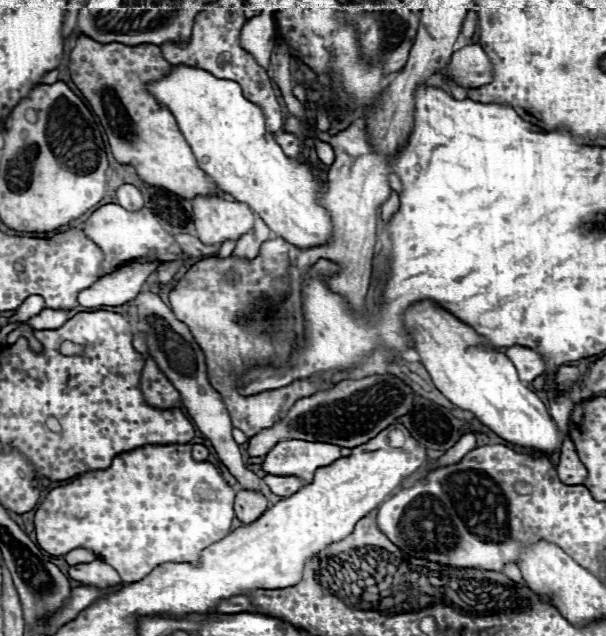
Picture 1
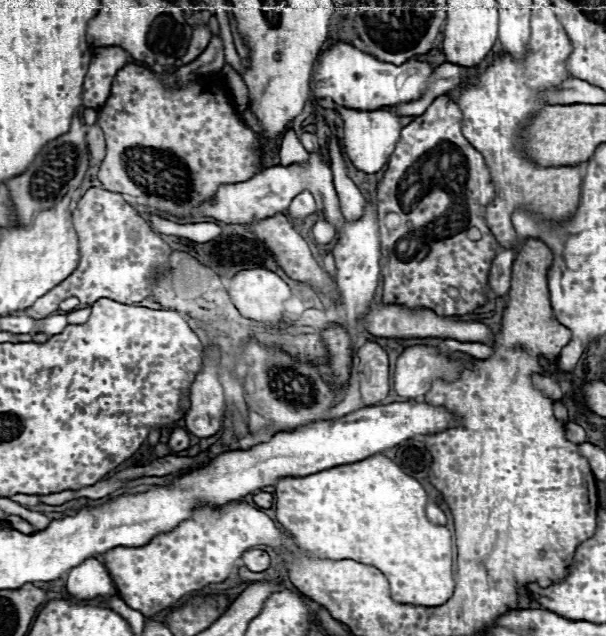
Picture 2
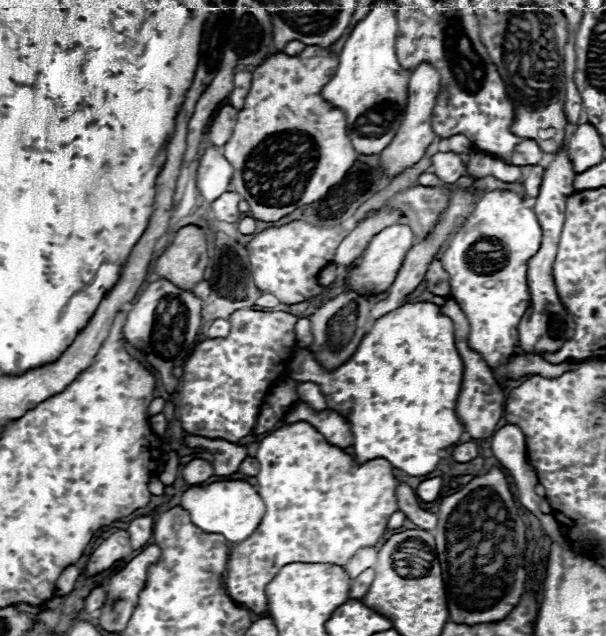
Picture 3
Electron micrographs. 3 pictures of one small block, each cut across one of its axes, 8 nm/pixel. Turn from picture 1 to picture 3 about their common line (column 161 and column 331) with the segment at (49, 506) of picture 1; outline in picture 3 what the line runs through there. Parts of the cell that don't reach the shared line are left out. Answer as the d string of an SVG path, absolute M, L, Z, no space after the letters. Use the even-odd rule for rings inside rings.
M306 422L288 424L268 434L258 446L256 460L260 464L256 492L266 504L266 514L254 536L232 548L226 564L226 590L234 602L244 604L256 614L264 614L268 612L266 584L280 572L282 566L290 562L322 562L344 568L360 548L376 546L386 530L390 514L398 510L398 480L392 472L394 468L386 460L376 458L358 466L350 454L328 444L324 436Z

